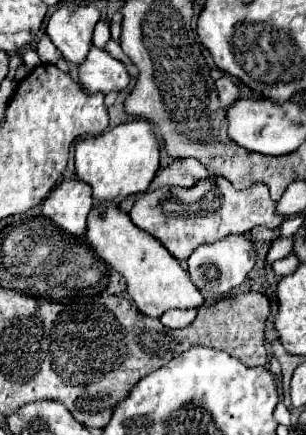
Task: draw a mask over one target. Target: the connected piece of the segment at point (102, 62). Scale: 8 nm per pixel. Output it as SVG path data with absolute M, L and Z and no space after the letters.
M96 46L90 48L86 60L80 64L78 78L86 94L120 92L130 82L124 64L114 60L110 54L106 54L102 48Z

